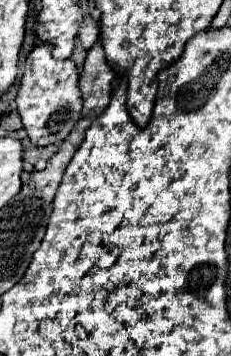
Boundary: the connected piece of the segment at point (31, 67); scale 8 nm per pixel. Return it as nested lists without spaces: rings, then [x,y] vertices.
[[[37,45],[23,69],[21,87],[17,93],[17,111],[21,115],[27,137],[37,147],[61,143],[81,117],[81,93],[79,93],[79,71],[71,59],[55,59],[51,45]]]

